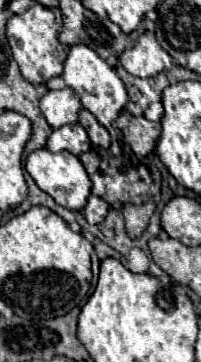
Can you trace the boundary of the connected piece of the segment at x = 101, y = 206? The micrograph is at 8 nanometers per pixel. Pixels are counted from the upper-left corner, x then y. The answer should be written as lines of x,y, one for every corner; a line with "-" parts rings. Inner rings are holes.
90,195
90,197
88,197
88,203
86,203
84,211
82,211
84,219
86,219
90,225
98,225
98,223
104,221
106,213
108,213
108,203
106,203
104,199
96,197
96,195

